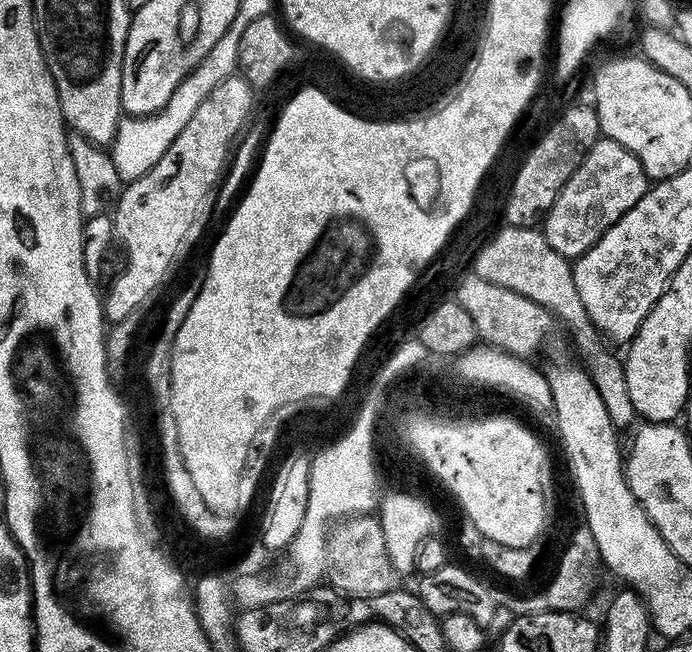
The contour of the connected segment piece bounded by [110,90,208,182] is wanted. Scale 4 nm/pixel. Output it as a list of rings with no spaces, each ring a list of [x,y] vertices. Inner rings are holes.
[[[176,90],[168,105],[156,115],[121,119],[120,129],[116,131],[116,138],[110,145],[113,166],[117,168],[121,181],[134,181],[146,175],[184,131],[207,96],[204,90]]]

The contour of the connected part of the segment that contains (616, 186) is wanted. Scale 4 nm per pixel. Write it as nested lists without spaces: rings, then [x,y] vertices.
[[[601,139],[583,153],[562,195],[543,217],[542,233],[558,254],[579,258],[589,252],[605,232],[621,223],[649,190],[650,177],[644,173],[642,162],[638,162],[638,158],[618,142]]]

